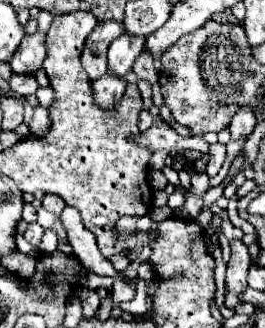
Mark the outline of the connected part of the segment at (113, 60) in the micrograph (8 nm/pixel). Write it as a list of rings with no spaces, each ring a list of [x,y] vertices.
[[[120,35],[118,39],[114,39],[108,49],[108,73],[116,77],[124,77],[132,69],[142,49],[144,49],[142,37]]]

